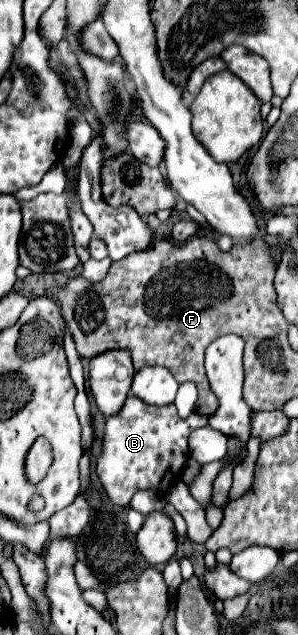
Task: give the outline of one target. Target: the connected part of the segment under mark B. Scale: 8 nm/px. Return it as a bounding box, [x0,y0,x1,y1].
[95,394,207,506]

